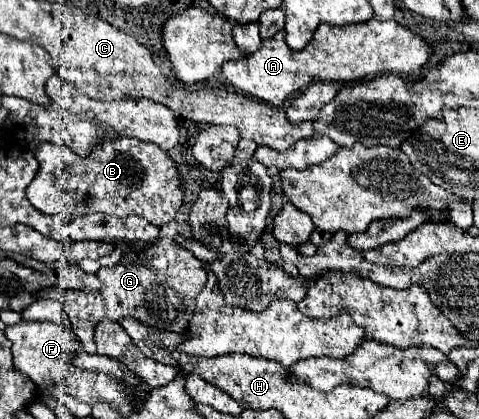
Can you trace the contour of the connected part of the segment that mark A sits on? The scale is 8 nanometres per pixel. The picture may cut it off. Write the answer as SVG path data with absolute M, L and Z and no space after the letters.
M374 17L366 23L354 23L354 25L346 25L346 27L336 27L336 25L322 23L322 25L318 25L312 41L302 51L292 51L284 41L284 31L280 31L272 39L262 41L262 45L256 53L248 55L240 61L228 61L224 65L224 75L234 85L238 85L242 93L252 95L252 97L256 97L260 101L266 101L266 103L272 103L272 105L282 105L282 101L288 95L304 89L306 85L310 85L314 81L332 81L332 83L334 81L344 81L344 83L348 83L348 81L360 81L360 79L366 79L366 77L376 77L376 75L382 75L382 73L414 75L428 63L430 57L432 57L432 47L420 35L402 27L394 19L382 21L382 19Z

